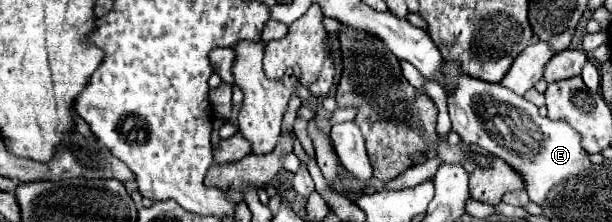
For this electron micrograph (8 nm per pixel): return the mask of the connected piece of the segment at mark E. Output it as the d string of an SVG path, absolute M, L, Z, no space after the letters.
M453 62L445 64L445 74L457 84L455 94L449 96L449 116L453 130L463 142L473 142L491 154L501 154L501 160L523 178L525 190L533 202L543 204L549 186L567 182L569 178L579 176L583 170L591 170L593 164L581 146L581 136L573 132L569 124L561 120L549 120L547 116L543 118L535 104L509 92L501 84L461 76L457 64Z

